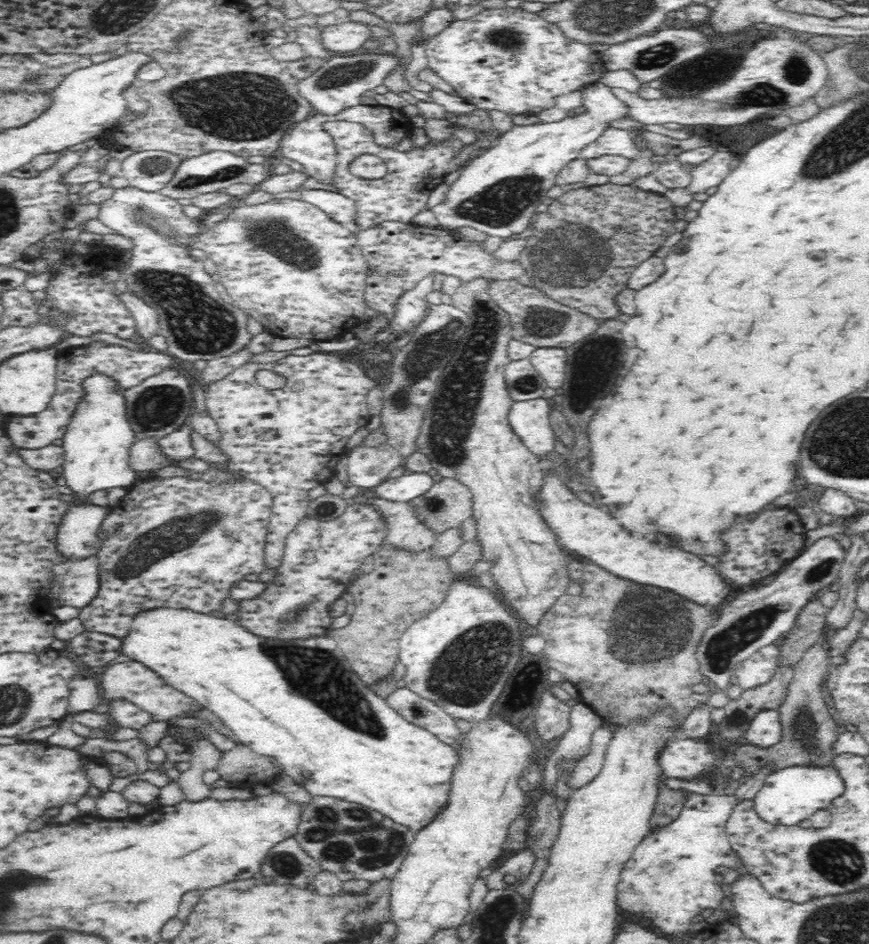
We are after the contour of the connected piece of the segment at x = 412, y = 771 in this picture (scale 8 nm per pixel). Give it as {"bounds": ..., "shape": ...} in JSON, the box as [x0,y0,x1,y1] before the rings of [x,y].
{"bounds":[122,608,456,881],"shape":[[[168,608],[144,612],[133,622],[126,640],[122,640],[122,654],[144,662],[148,668],[156,670],[170,686],[214,712],[242,745],[249,746],[257,755],[274,758],[280,770],[285,771],[289,777],[301,776],[301,780],[304,780],[306,776],[308,782],[318,782],[316,792],[312,792],[315,796],[344,798],[346,802],[370,806],[394,822],[400,822],[392,824],[392,820],[388,820],[390,824],[382,826],[382,822],[376,822],[372,816],[364,816],[364,812],[358,808],[334,812],[318,810],[316,818],[310,816],[308,822],[303,820],[304,826],[310,828],[306,836],[314,842],[334,834],[352,834],[362,838],[360,846],[368,850],[370,856],[368,860],[366,856],[362,858],[368,874],[362,880],[378,881],[381,880],[380,876],[392,878],[406,858],[404,848],[408,848],[408,840],[412,840],[412,832],[408,832],[404,824],[418,832],[418,828],[436,816],[440,804],[446,800],[448,776],[456,760],[450,746],[436,740],[431,732],[404,720],[387,705],[386,699],[370,692],[354,671],[348,666],[340,666],[340,662],[346,660],[338,643],[329,634],[307,639],[262,638],[252,634],[237,621]]]}

